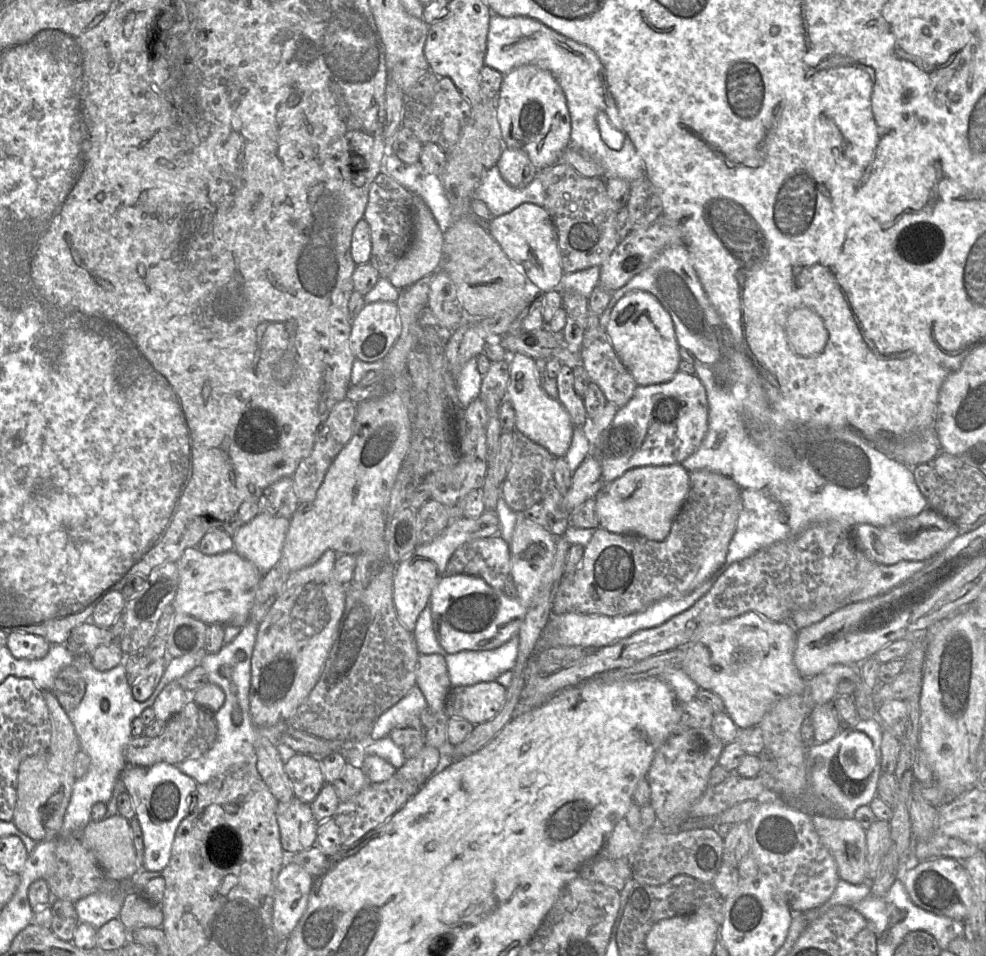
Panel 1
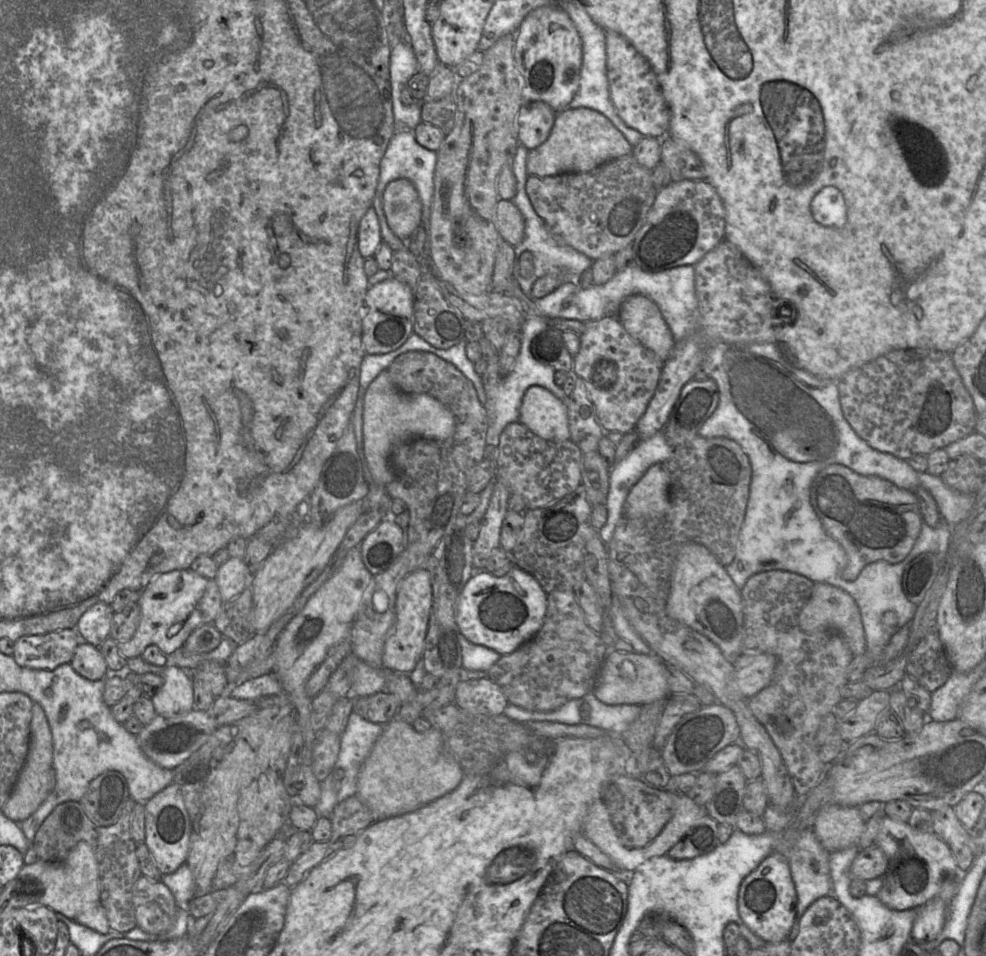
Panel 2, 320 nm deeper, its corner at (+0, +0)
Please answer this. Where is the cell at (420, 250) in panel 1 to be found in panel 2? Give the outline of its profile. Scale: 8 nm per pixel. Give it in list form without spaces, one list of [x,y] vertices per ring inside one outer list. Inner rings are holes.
[[[405,178],[388,183],[383,196],[387,224],[401,240],[407,241],[422,222],[422,203],[414,184]]]

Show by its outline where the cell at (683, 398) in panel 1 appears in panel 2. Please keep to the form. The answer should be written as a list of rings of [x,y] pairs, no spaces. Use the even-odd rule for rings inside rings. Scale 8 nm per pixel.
[[[692,379],[681,390],[662,432],[667,442],[679,447],[698,435],[703,423],[715,411],[719,391],[713,379]]]

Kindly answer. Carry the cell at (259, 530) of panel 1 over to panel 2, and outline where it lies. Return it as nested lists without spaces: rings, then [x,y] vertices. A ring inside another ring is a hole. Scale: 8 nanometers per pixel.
[[[230,557],[221,566],[214,580],[223,602],[228,602],[240,595],[245,588],[251,587],[253,573],[243,558]]]

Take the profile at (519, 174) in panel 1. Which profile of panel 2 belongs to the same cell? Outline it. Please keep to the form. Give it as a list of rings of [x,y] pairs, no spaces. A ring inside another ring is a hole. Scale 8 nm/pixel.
[[[524,101],[518,113],[519,144],[532,150],[544,143],[550,135],[557,112],[542,101]]]

